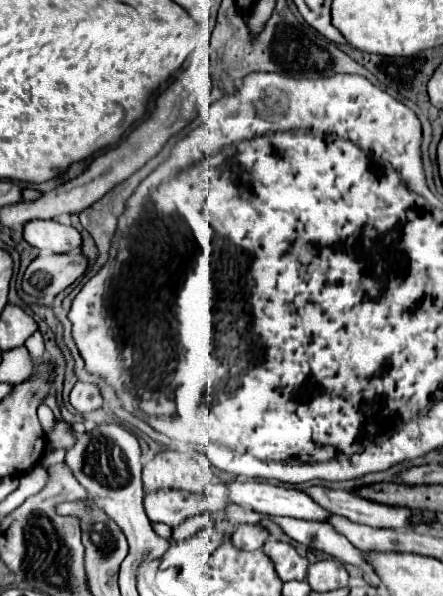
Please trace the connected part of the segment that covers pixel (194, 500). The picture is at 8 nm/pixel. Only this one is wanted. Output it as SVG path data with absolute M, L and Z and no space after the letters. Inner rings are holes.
M164 489L164 491L158 491L158 493L152 493L152 495L146 495L144 499L144 509L148 513L148 519L152 523L166 523L170 525L172 529L180 523L184 523L186 519L190 517L196 517L196 515L202 515L204 511L208 513L224 513L228 501L224 497L212 497L208 493L184 493L184 491L172 491L172 489Z

